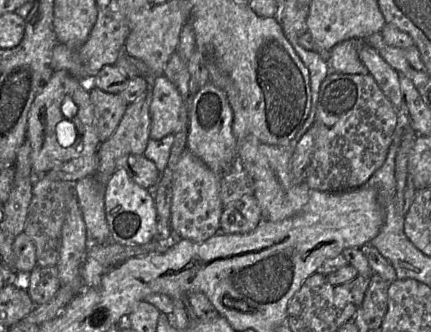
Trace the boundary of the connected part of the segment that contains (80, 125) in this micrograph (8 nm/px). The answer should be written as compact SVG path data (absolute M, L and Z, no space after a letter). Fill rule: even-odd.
M65 70L55 71L31 106L28 115L27 140L31 146L31 168L35 178L46 174L57 164L81 156L97 154L101 141L95 127L89 82L81 81ZM66 97L70 97L76 106L72 120L67 119L62 111Z

